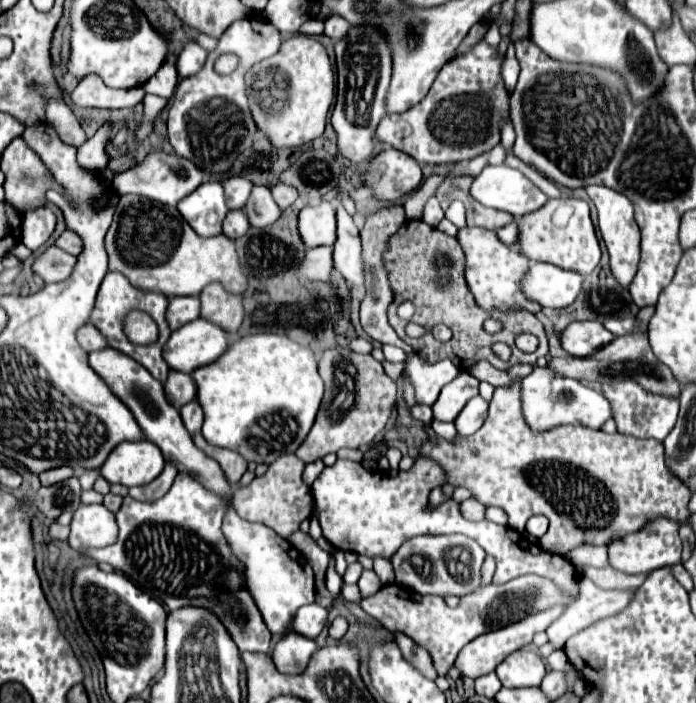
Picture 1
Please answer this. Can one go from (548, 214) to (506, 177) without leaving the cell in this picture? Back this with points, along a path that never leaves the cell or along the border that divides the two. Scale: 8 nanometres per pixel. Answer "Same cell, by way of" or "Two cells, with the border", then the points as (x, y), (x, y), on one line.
Two cells, with the border (517, 219), (537, 212), (547, 201)

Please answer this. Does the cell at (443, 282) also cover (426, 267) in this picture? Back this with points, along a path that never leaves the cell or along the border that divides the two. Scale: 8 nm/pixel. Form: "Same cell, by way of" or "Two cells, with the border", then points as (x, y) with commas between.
Same cell, by way of (434, 277)

